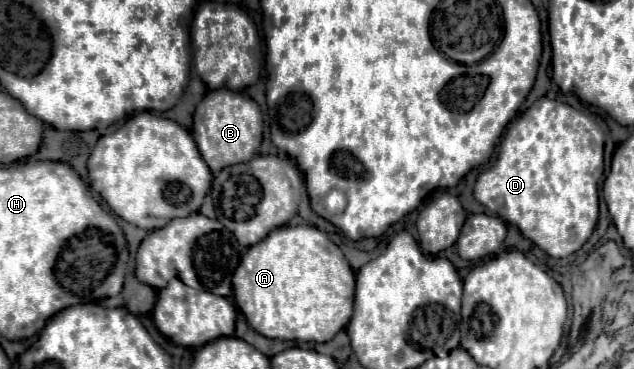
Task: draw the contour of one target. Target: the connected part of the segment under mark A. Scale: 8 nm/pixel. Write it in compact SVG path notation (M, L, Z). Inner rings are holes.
M295 225L295 227L279 227L271 231L263 241L249 247L243 255L239 269L235 269L233 277L233 293L235 303L247 317L249 325L269 337L281 341L313 341L323 343L333 339L351 319L355 291L355 273L343 257L341 249L317 227L313 225Z

